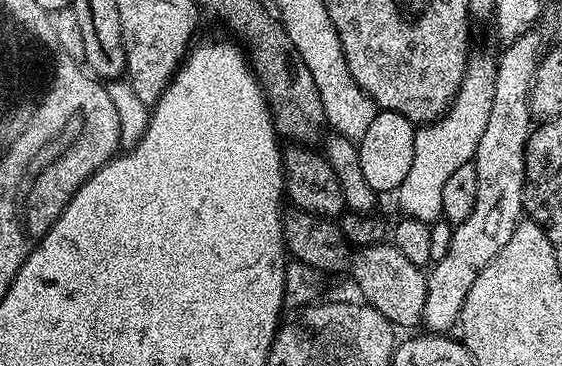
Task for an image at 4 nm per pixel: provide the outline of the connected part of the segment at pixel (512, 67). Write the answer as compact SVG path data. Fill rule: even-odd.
M536 30L504 48L501 56L496 56L494 73L495 97L491 97L491 117L487 117L487 129L479 137L477 154L472 162L477 178L475 189L475 209L467 221L453 228L451 246L447 257L436 260L428 268L425 284L427 301L421 314L421 323L429 333L445 333L448 327L461 318L463 301L475 277L511 241L518 223L523 218L523 192L525 191L525 146L531 130L529 94L533 88L533 78L541 64L543 46Z

